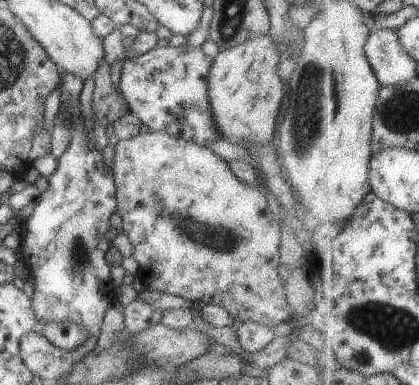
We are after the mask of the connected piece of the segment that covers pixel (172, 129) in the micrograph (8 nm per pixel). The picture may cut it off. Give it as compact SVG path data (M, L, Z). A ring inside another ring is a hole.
M189 45L156 47L134 58L125 58L119 88L130 112L150 131L162 131L195 142L201 147L221 138L208 102L208 77L212 60L201 48Z

